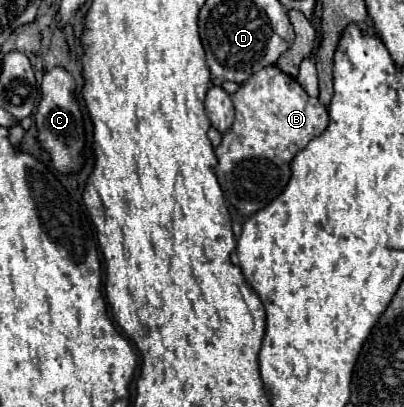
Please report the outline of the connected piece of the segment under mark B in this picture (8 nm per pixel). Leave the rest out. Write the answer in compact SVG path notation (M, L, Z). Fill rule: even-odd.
M266 66L264 70L256 72L250 80L238 86L238 90L230 96L234 102L234 124L228 134L224 134L222 144L214 150L218 164L214 168L218 182L228 198L228 202L244 216L254 214L256 210L264 208L272 202L288 184L290 180L290 160L308 146L312 138L318 138L328 126L328 112L320 104L318 98L306 94L306 90L298 84L296 78L284 74L278 66Z

